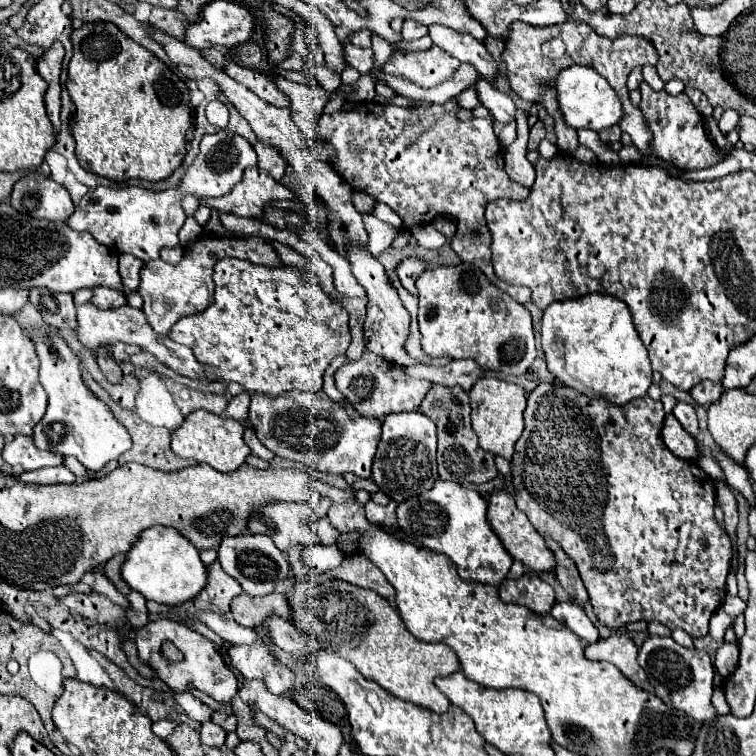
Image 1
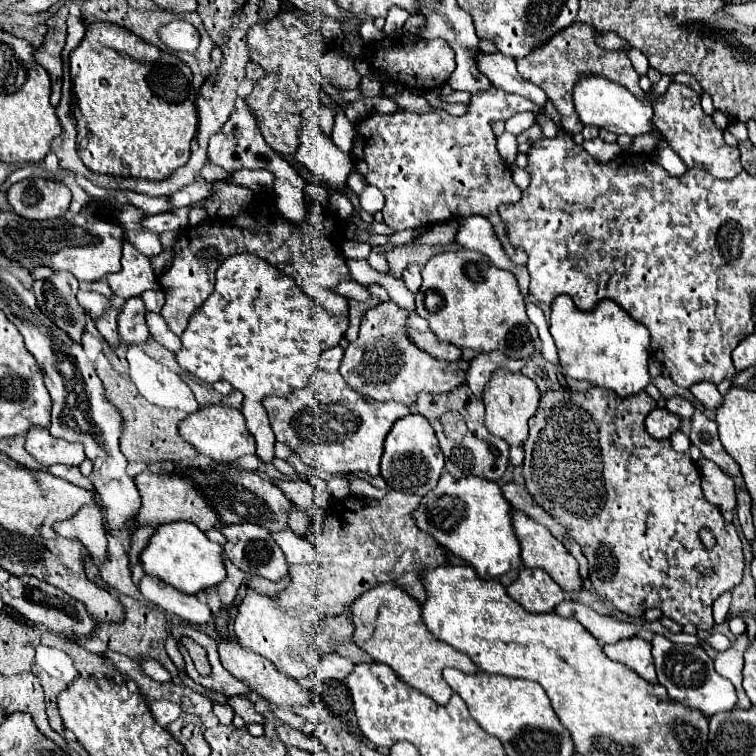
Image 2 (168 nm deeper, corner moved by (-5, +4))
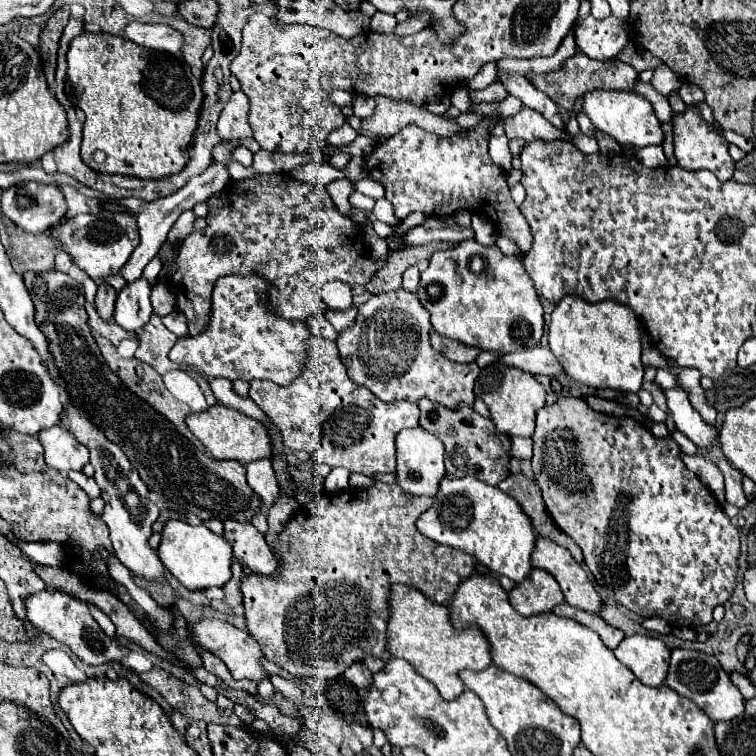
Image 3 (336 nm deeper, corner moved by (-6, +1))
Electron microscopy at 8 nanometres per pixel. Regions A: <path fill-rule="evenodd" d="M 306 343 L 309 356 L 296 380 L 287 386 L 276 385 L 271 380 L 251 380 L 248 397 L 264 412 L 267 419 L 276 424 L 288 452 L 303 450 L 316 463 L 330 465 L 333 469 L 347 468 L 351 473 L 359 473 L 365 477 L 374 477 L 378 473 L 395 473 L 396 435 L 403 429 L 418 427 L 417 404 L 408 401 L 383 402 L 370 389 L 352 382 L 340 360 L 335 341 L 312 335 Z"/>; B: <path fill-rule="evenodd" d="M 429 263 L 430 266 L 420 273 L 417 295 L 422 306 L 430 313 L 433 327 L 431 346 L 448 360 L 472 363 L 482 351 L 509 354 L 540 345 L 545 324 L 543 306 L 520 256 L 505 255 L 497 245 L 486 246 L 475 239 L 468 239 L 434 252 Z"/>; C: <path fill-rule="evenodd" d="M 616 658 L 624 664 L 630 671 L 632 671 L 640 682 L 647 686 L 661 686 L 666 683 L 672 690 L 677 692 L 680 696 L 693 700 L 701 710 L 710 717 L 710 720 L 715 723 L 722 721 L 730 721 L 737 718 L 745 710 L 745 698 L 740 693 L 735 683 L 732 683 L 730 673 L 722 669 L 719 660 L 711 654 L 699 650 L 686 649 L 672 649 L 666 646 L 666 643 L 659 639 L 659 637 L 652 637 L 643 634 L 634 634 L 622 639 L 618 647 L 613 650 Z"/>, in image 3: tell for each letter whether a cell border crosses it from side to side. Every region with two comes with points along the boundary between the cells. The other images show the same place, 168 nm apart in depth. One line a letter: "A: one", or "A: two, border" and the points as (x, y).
A: one
B: two, border (433, 329), (441, 335), (462, 341), (467, 345), (480, 347), (483, 350)
C: two, border (671, 650), (668, 666), (665, 682)

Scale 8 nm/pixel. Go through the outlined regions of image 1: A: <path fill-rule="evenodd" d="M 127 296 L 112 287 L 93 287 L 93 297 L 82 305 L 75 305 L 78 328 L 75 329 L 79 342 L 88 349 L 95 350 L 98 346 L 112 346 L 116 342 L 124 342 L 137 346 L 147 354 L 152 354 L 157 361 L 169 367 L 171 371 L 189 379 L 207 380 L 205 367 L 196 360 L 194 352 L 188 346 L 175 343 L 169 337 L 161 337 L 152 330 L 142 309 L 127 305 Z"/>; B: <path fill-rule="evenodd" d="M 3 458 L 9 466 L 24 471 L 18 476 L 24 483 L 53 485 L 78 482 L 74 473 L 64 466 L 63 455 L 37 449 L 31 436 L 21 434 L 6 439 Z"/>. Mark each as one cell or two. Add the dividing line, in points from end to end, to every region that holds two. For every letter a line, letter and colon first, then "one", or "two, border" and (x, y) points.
A: two, border (91, 301), (100, 309), (126, 305)
B: two, border (63, 464), (35, 468), (24, 472)

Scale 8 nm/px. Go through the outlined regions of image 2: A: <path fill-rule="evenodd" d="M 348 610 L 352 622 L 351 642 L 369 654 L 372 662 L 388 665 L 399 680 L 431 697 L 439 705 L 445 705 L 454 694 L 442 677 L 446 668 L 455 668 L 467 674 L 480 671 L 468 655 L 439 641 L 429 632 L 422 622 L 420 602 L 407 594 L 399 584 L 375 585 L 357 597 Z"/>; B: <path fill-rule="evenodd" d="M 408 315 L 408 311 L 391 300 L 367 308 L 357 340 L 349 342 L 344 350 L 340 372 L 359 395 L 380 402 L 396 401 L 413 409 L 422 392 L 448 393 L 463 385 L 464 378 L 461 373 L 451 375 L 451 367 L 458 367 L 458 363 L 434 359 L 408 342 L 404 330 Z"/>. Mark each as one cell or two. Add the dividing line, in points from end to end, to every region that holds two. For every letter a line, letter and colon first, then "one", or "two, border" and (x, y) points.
A: one
B: one

